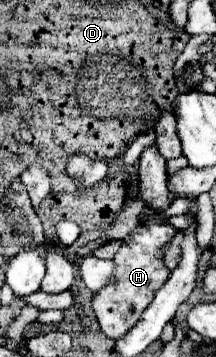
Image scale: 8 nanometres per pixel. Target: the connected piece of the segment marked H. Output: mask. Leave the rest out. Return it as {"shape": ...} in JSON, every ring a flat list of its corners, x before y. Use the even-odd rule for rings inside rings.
{"shape":[[152,218,146,224,138,226,132,232,132,236,128,240,124,240,122,248,116,252,114,276,118,282,114,286,106,286,100,292,96,292,94,300,92,300,94,314,100,322,102,332,108,338,122,340,128,334,128,330,132,330,132,326,136,326,136,322,140,320,140,314,148,308,148,304,154,300,154,294,168,280,170,274,168,274,164,262,160,258,156,258,156,250,162,248,174,234,176,234,174,228,168,228]]}

